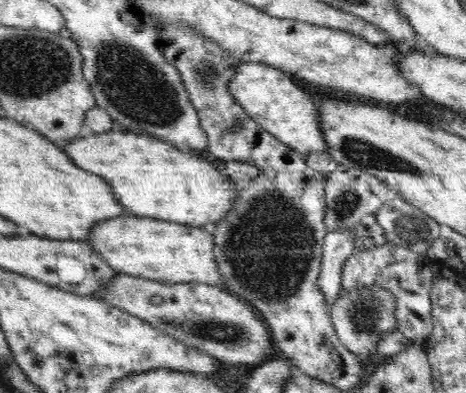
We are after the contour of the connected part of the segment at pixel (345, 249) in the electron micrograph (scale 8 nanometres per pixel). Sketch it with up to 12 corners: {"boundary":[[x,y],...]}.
{"boundary":[[353,229],[325,235],[316,282],[326,305],[342,289],[343,265],[355,253]]}

